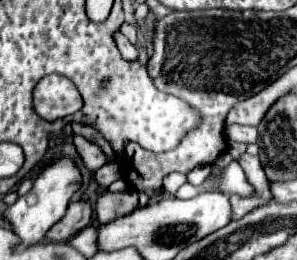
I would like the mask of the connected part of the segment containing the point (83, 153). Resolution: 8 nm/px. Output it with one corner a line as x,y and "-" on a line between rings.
74,136
74,146
76,146
76,150
78,150
78,154
80,154
82,162
84,162
84,166
86,166
88,170
92,170
92,172
98,170
100,166
108,164
108,162
118,160
116,154
114,154
114,156
106,156
106,154
100,150
100,146
96,146
96,144
88,142
86,138
80,138
80,136

